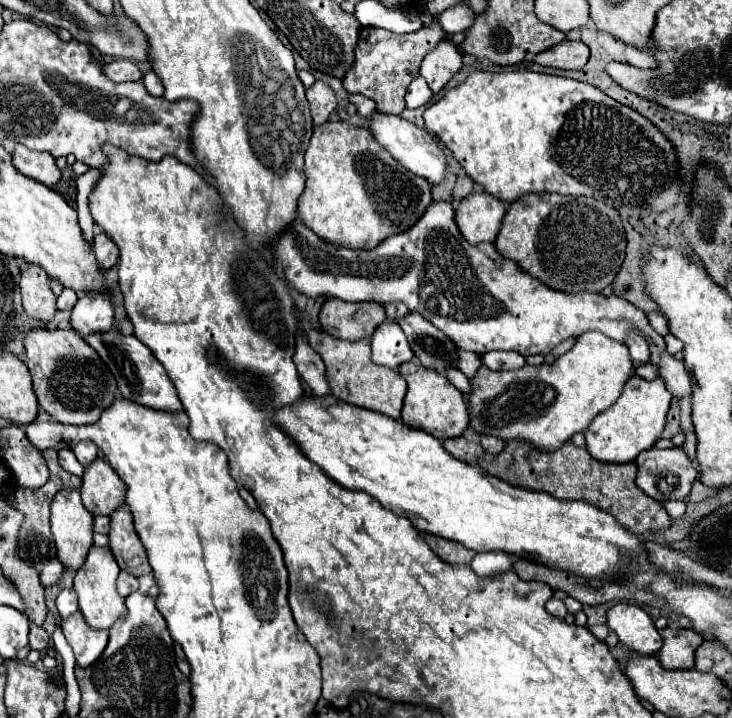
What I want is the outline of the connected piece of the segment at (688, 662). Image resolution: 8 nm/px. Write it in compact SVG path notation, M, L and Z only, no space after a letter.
M660 629L662 635L662 649L654 653L664 669L692 669L694 667L694 653L702 645L702 635L692 629Z

